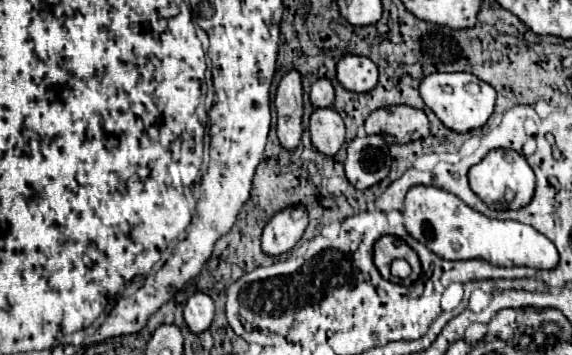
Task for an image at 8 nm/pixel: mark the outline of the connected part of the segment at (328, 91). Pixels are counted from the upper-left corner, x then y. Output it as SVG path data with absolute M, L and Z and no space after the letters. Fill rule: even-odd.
M320 78L312 84L312 92L310 92L310 102L314 108L328 108L334 102L334 88L330 84L330 80Z

